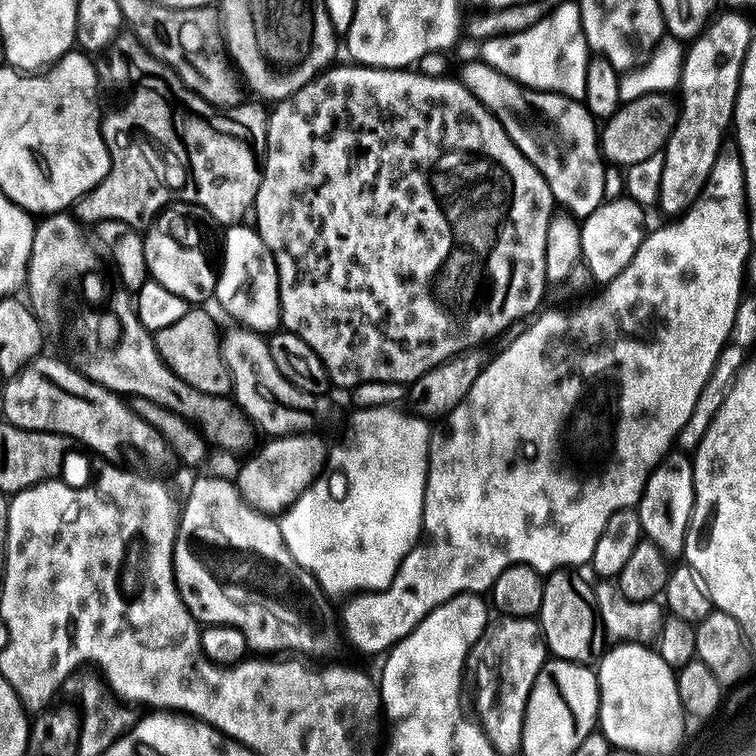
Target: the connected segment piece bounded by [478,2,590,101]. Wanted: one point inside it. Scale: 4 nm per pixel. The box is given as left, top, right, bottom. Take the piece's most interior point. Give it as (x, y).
(552, 55)

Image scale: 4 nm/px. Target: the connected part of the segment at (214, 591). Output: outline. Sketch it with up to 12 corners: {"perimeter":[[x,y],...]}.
{"perimeter":[[197,475],[176,589],[253,653],[328,656],[329,597],[271,515]]}

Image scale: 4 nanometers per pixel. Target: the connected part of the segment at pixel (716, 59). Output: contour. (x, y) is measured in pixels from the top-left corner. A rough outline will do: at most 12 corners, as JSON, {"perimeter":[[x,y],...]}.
{"perimeter":[[743,11],[687,45],[658,208],[702,194],[754,39]]}

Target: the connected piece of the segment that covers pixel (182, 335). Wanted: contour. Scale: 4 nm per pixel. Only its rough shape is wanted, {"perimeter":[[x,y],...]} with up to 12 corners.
{"perimeter":[[200,306],[154,333],[194,390],[228,396],[222,328]]}

